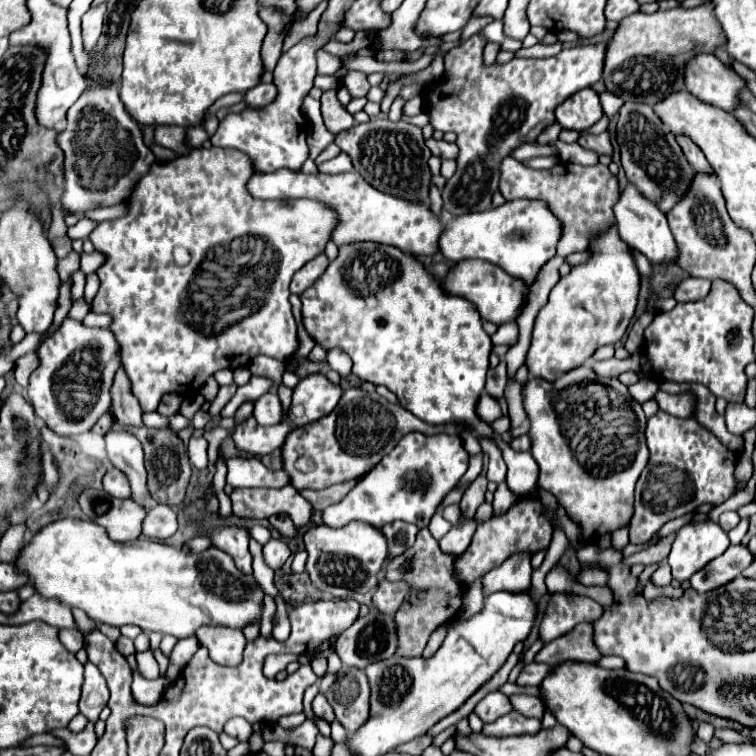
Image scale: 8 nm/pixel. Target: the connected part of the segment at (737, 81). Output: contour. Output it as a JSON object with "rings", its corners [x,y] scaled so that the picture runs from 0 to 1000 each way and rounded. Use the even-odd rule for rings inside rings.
{"rings":[[[921,71],[905,90],[905,111],[929,135],[968,148],[976,138],[976,124],[987,114],[984,106],[960,87],[952,87],[942,71]]]}

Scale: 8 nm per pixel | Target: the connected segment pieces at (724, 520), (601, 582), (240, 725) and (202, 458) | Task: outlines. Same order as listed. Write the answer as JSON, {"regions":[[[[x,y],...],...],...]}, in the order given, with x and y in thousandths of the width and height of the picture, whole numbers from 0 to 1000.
{"regions":[[[[958,677],[958,680],[952,683],[952,688],[950,688],[950,693],[952,693],[960,704],[966,704],[976,690],[979,690],[976,677]]],[[[770,754],[765,759],[765,770],[775,772],[775,775],[802,775],[804,770],[804,759],[799,754]]],[[[304,950],[296,960],[296,968],[307,976],[315,976],[317,981],[325,981],[328,974],[333,971],[333,960],[323,950]]],[[[254,577],[251,579],[251,587],[249,587],[249,603],[251,603],[251,614],[262,622],[270,622],[275,616],[275,585],[272,579],[259,579]]]]}

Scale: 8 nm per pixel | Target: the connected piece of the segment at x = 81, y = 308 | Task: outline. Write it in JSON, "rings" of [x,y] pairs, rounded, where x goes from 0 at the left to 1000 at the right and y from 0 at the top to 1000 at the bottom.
{"rings":[[[106,394],[103,399],[98,399],[95,402],[95,407],[93,407],[93,413],[90,413],[90,421],[95,421],[95,423],[108,423],[114,415],[119,413],[119,402],[114,402],[111,399],[111,394]]]}

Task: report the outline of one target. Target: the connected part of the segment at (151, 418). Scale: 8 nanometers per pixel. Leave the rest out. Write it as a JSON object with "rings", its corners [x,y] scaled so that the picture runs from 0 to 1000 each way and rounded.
{"rings":[[[198,545],[198,548],[188,548],[188,558],[196,566],[214,566],[220,561],[220,553],[214,553],[209,545]]]}

